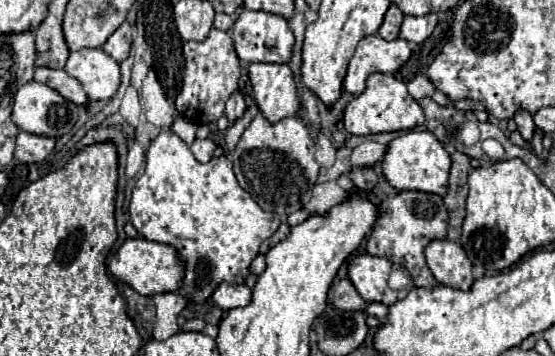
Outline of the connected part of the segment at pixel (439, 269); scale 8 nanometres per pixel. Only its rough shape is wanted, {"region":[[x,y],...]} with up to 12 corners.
{"region":[[431,240],[427,266],[439,284],[467,290],[473,264],[451,240]]}

